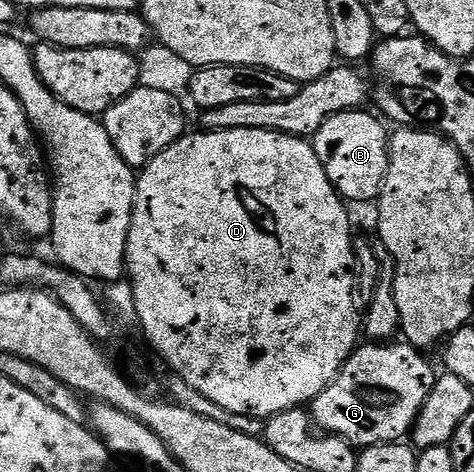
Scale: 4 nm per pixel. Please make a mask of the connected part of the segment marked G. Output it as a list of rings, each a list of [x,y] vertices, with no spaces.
[[[367,342],[356,347],[344,362],[337,378],[309,405],[311,419],[316,429],[339,436],[356,449],[362,450],[374,444],[390,444],[404,439],[415,427],[415,419],[425,406],[431,388],[435,385],[437,372],[431,369],[424,353],[406,342]]]

